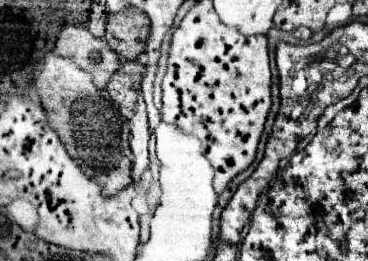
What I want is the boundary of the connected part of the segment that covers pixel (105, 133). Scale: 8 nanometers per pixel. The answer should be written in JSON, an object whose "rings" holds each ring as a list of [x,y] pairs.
{"rings":[[[48,53],[40,73],[36,75],[36,91],[48,115],[50,127],[58,133],[70,157],[80,163],[86,177],[102,185],[104,195],[116,195],[132,183],[130,175],[130,129],[120,107],[112,103],[106,91],[98,91],[92,77],[84,73],[72,59]]]}

